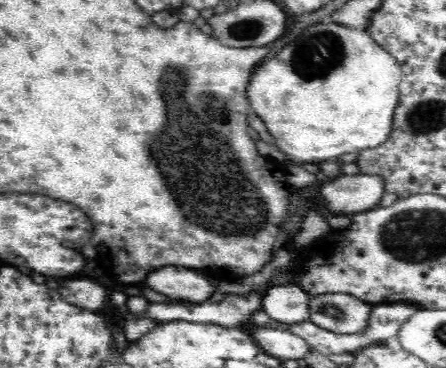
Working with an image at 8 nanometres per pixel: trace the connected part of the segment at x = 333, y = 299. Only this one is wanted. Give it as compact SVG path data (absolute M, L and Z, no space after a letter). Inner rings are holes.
M348 293L309 296L309 319L333 333L360 334L367 325L372 305Z

